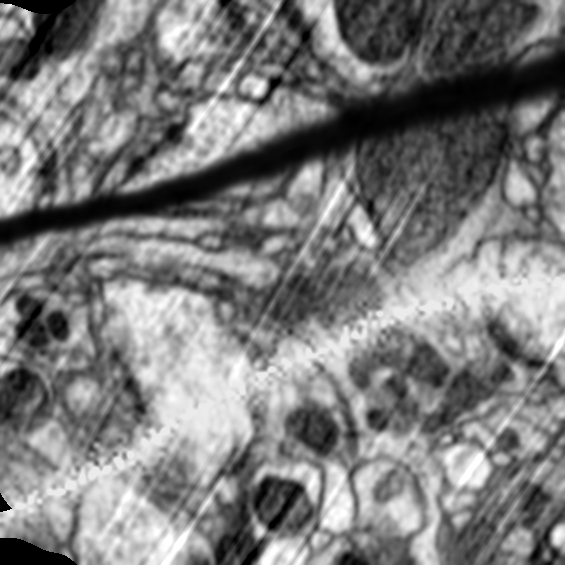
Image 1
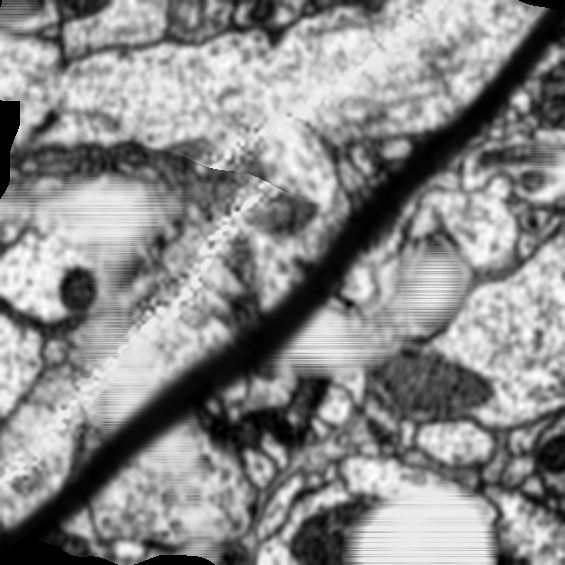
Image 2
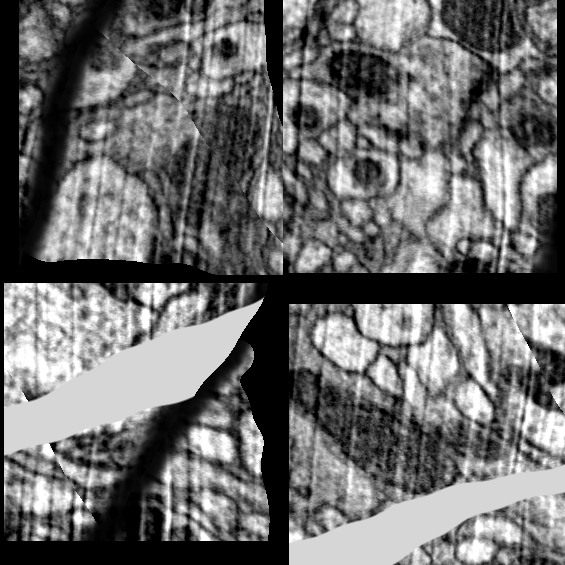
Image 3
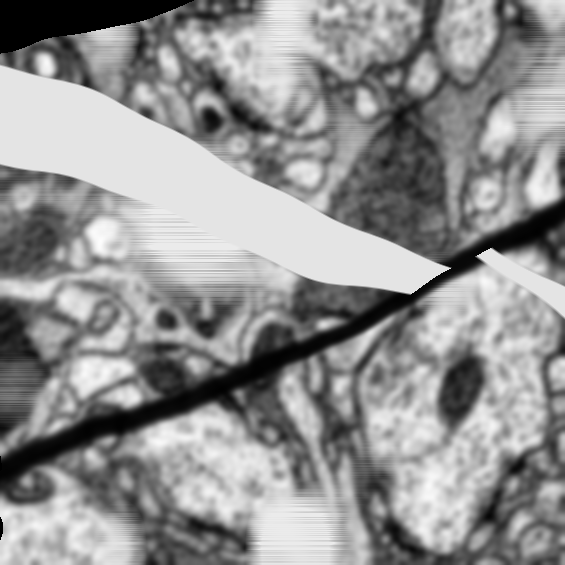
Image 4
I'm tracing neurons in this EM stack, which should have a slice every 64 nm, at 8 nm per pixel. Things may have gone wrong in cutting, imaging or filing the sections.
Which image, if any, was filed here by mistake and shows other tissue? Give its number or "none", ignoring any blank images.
2

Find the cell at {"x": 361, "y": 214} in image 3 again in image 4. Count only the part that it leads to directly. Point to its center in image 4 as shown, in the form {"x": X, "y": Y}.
{"x": 78, "y": 259}

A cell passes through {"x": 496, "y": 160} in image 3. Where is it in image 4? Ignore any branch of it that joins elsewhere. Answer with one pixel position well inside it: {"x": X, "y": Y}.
{"x": 88, "y": 375}

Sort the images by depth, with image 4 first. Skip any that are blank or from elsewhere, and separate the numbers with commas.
4, 1, 3

